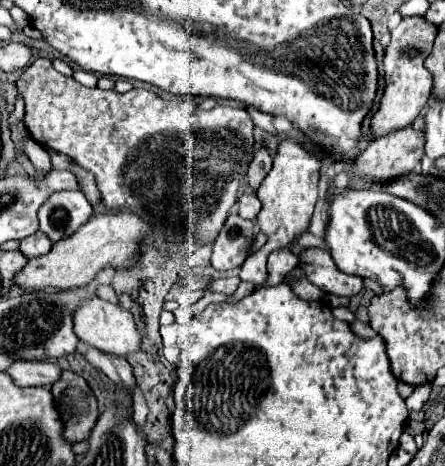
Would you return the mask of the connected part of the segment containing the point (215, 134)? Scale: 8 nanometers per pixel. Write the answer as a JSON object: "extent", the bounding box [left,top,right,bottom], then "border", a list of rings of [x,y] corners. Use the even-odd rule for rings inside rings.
{"extent":[16,57,254,247],"border":[[[38,57],[16,81],[18,93],[24,99],[24,125],[32,139],[46,149],[70,155],[80,167],[94,173],[102,201],[108,209],[132,209],[164,221],[176,229],[194,227],[202,247],[212,247],[220,227],[224,225],[232,205],[238,199],[240,175],[252,163],[254,125],[246,109],[232,105],[216,105],[210,111],[196,107],[192,99],[162,99],[148,89],[130,89],[128,93],[90,89],[80,85],[74,77],[58,73],[50,59]],[[212,161],[236,161],[232,175],[208,175]]]}

